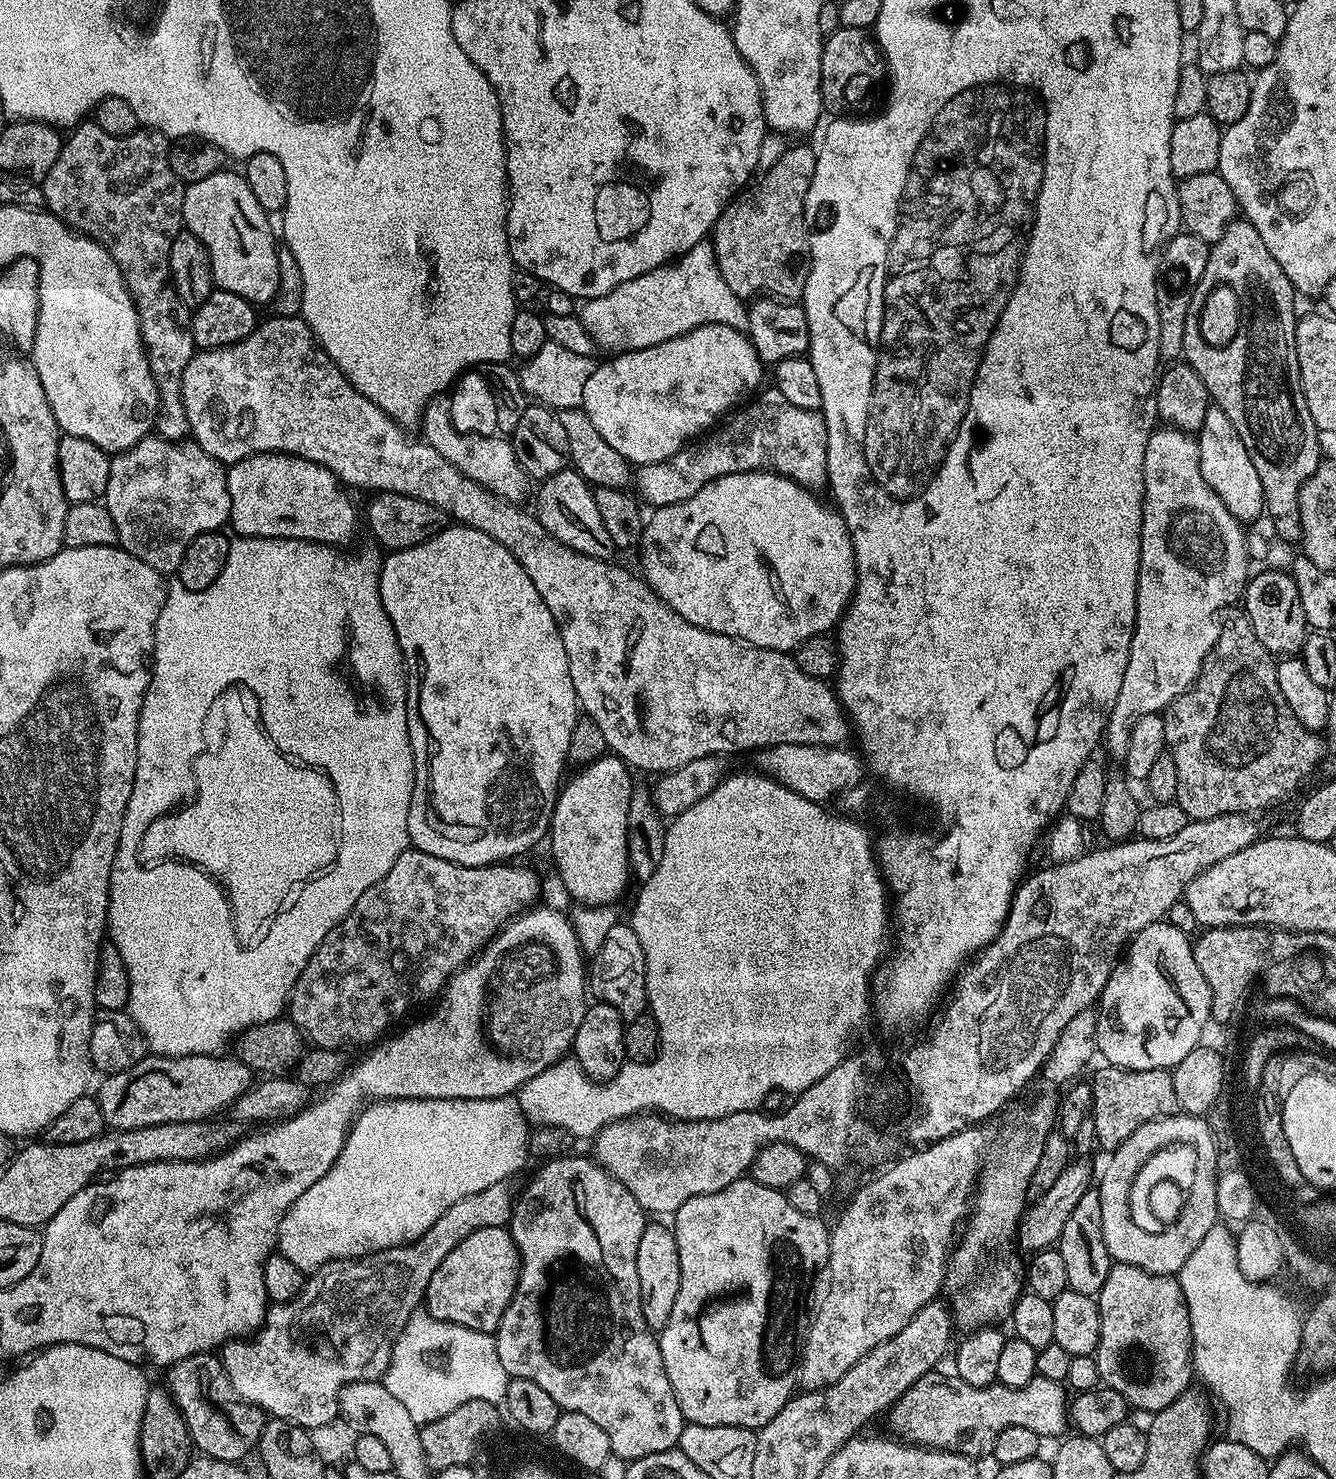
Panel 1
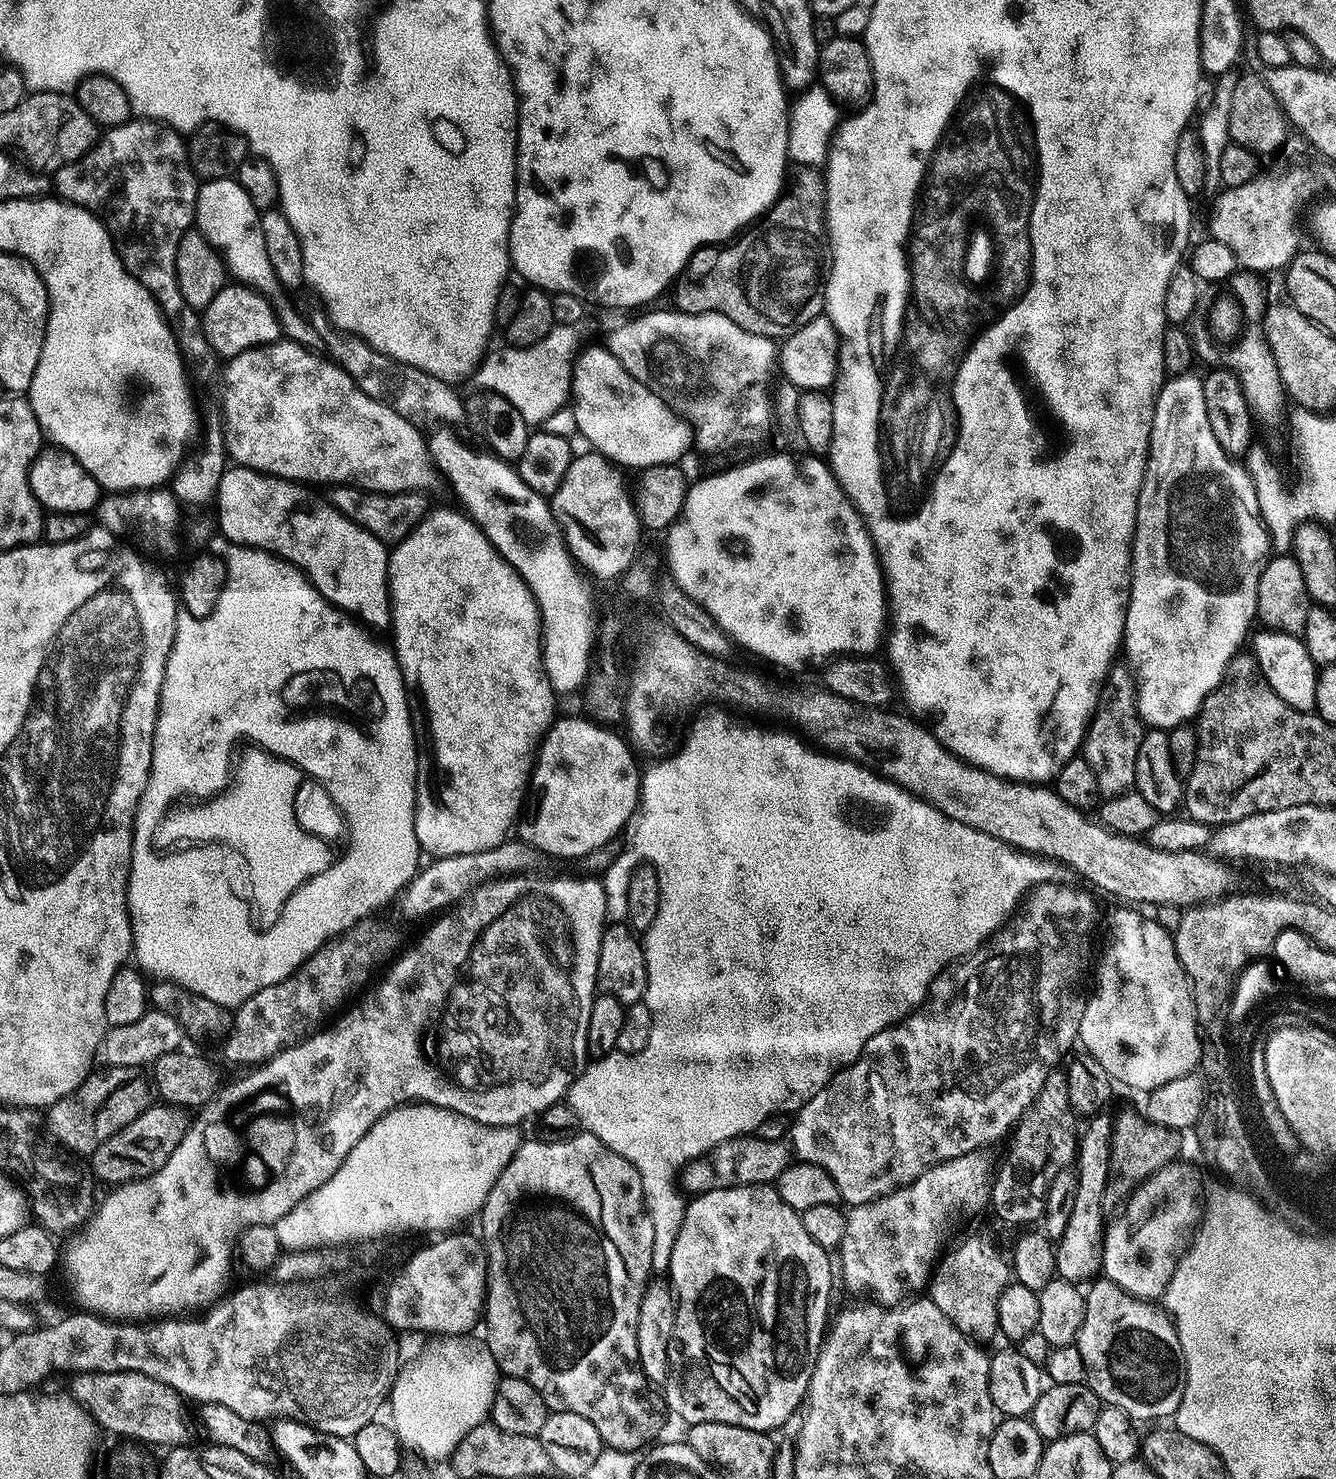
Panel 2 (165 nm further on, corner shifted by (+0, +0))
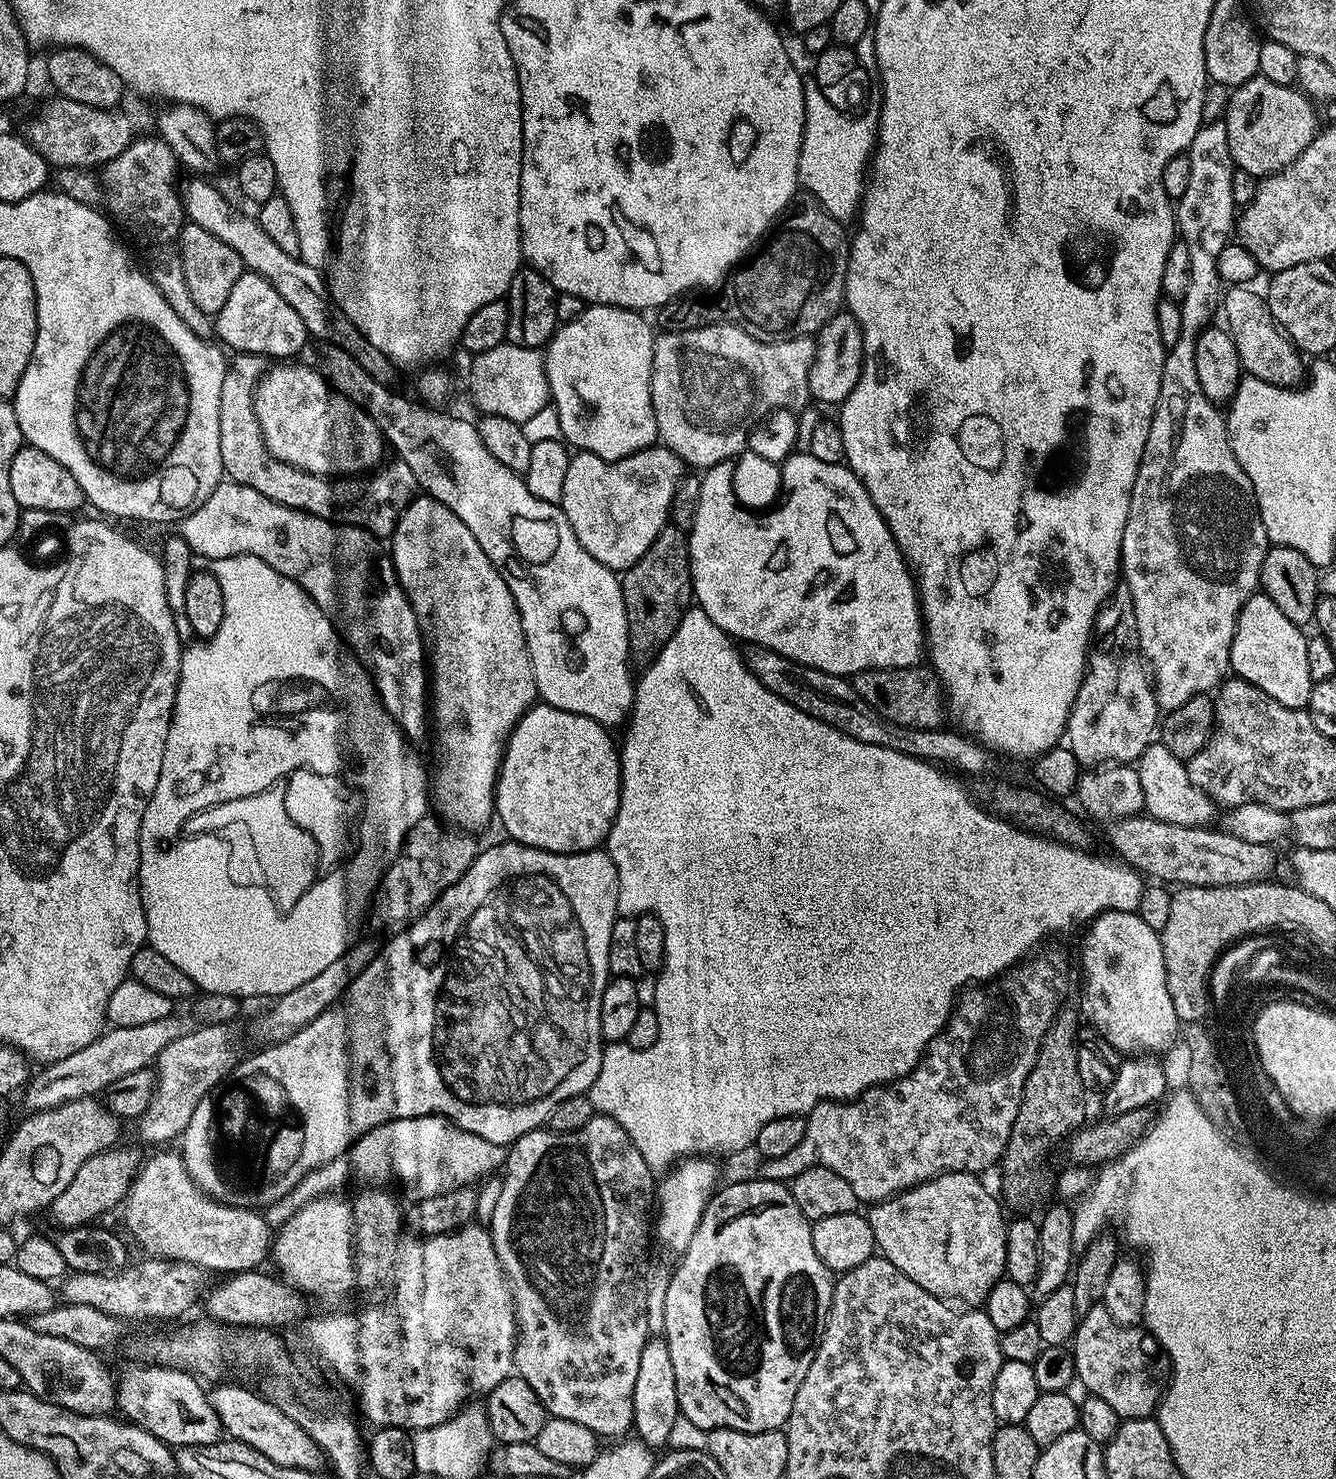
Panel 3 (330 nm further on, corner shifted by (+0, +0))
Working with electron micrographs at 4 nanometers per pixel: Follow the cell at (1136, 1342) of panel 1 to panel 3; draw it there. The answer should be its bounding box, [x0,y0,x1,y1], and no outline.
[1070,1303,1172,1420]

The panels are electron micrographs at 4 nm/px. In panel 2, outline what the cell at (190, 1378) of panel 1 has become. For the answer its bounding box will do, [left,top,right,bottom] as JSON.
[71,1372,193,1450]

